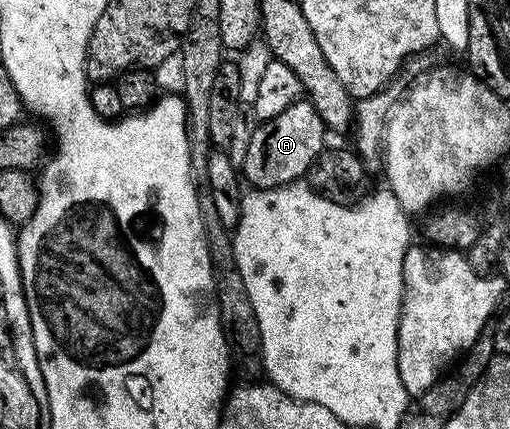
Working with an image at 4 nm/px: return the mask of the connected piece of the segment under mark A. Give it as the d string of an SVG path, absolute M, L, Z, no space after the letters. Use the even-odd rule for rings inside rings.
M302 97L296 103L287 105L287 109L283 109L283 113L279 113L274 119L258 122L254 126L243 168L244 182L253 183L249 185L254 188L264 189L304 180L326 146L325 135L327 136L325 122L321 120L319 113L315 113L315 105L308 98Z

